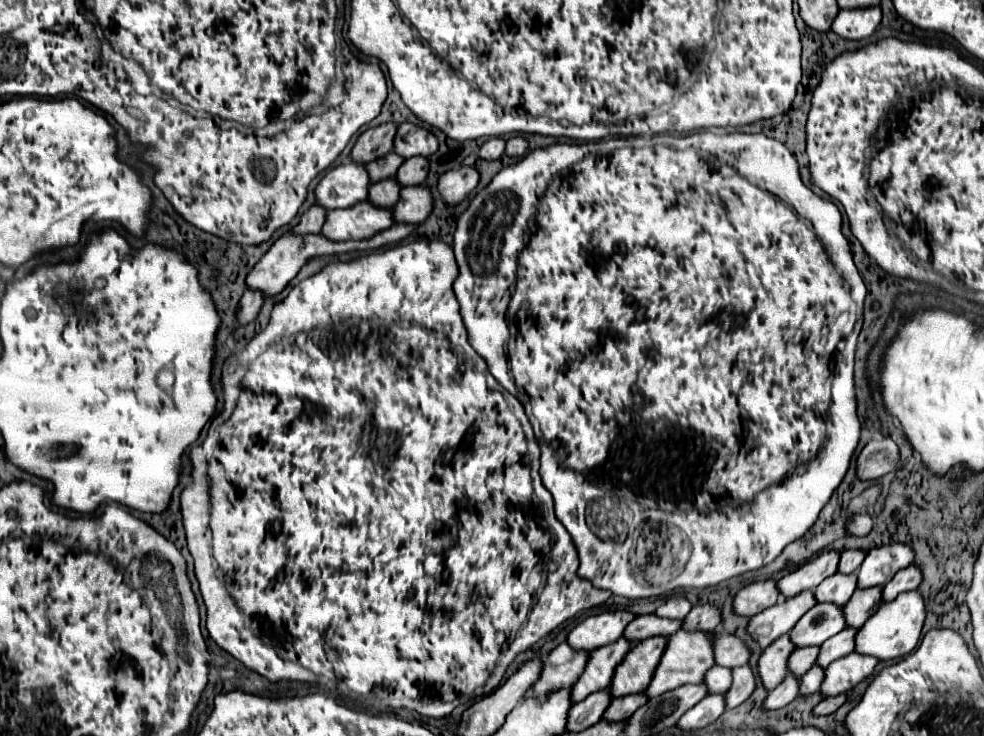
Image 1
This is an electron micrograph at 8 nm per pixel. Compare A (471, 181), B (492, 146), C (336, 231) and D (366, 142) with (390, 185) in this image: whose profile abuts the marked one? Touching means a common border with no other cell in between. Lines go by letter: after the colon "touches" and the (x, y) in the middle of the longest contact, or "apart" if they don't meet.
A: apart
B: apart
C: touches (378, 204)
D: apart

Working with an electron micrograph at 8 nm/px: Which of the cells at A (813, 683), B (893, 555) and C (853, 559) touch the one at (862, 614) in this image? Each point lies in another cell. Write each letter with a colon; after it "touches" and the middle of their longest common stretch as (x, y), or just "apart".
A: apart
B: touches (870, 586)
C: apart

